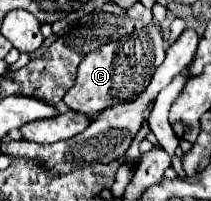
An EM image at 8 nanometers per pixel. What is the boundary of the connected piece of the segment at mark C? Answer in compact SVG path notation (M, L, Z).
M155 34L141 36L137 38L137 42L133 40L131 42L119 42L119 40L109 42L101 46L99 50L89 52L81 60L75 86L69 88L63 102L71 110L79 114L87 114L87 116L93 116L101 112L103 108L129 102L149 86L149 80L155 68L163 62L163 58L165 58L165 46L163 46L163 40L157 38Z

